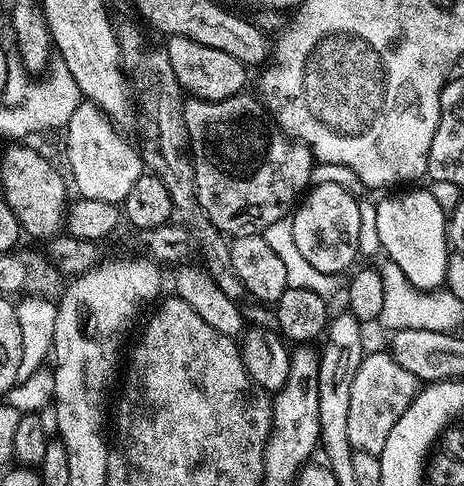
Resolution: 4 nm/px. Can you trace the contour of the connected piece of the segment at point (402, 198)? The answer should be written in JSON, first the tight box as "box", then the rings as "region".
{"box":[376,190,448,290],"region":[[[410,190],[395,191],[377,201],[376,227],[381,251],[392,262],[396,262],[400,270],[404,270],[414,285],[427,290],[441,289],[446,282],[448,213],[440,208],[440,203],[436,202],[430,190],[406,191]]]}

